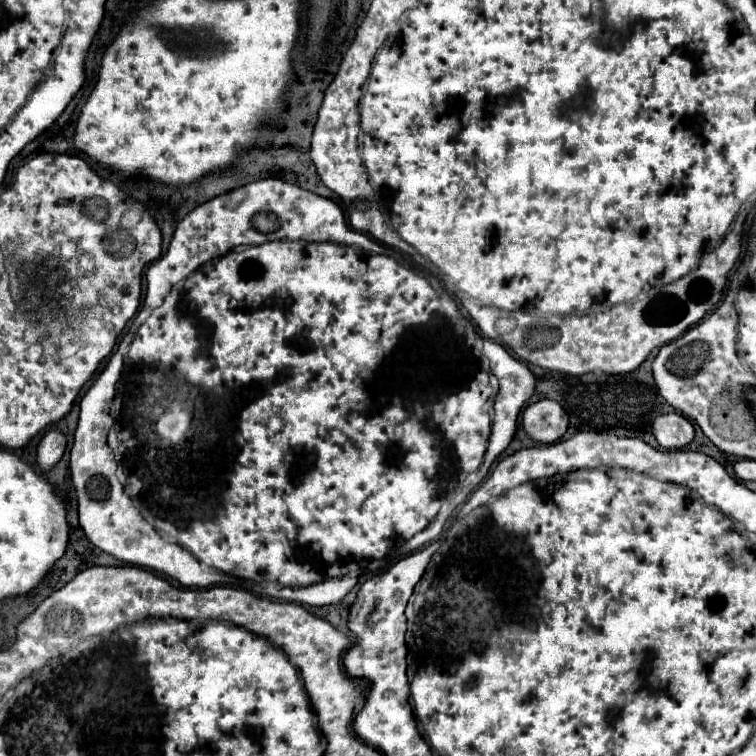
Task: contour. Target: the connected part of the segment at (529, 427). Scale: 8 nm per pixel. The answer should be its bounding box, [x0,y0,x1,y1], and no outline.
[522,399,568,443]

